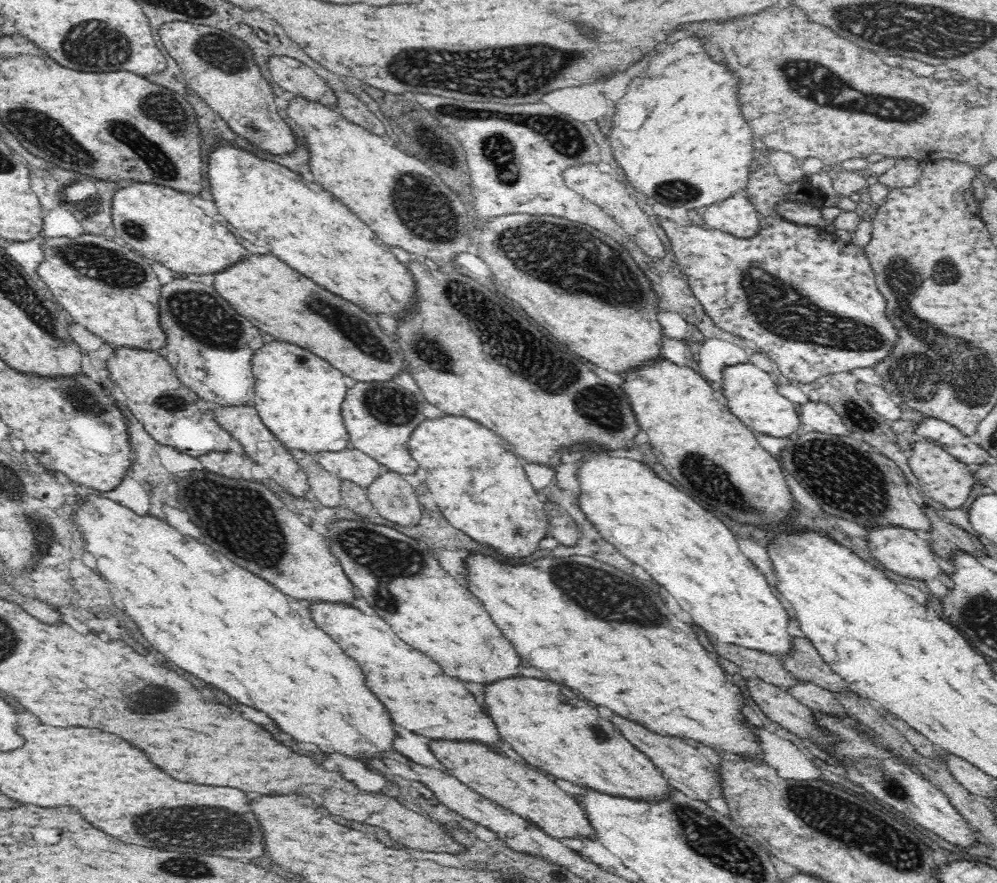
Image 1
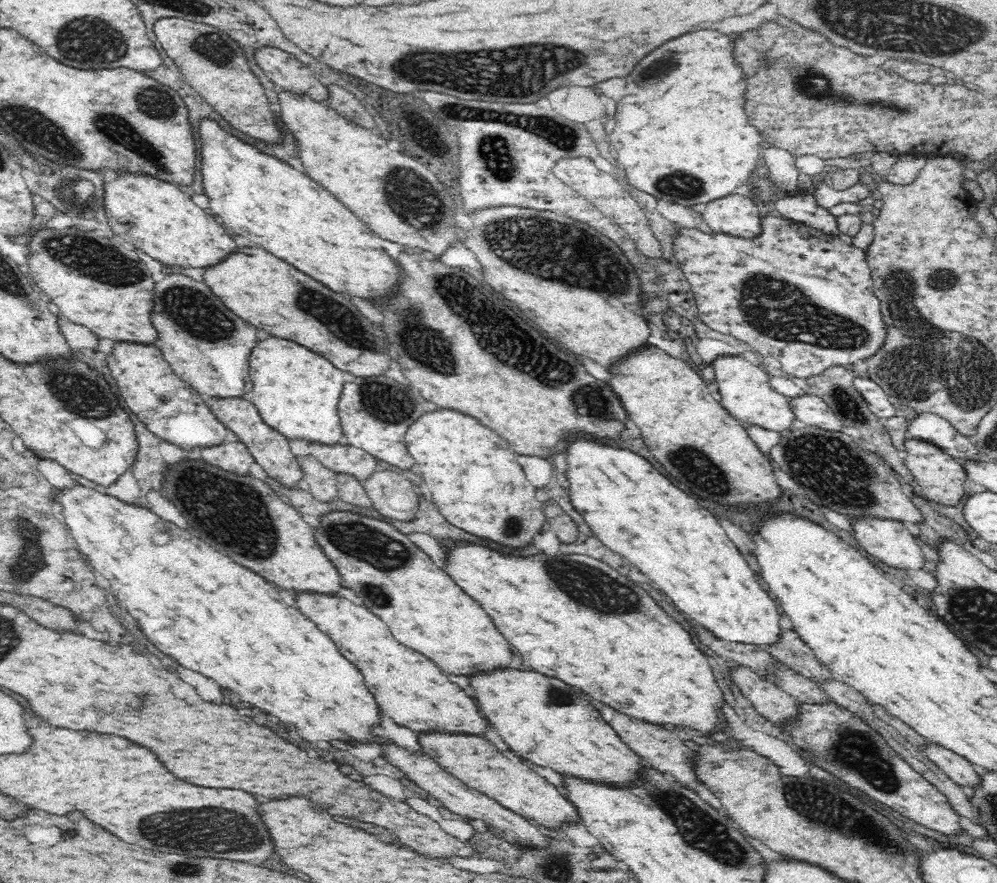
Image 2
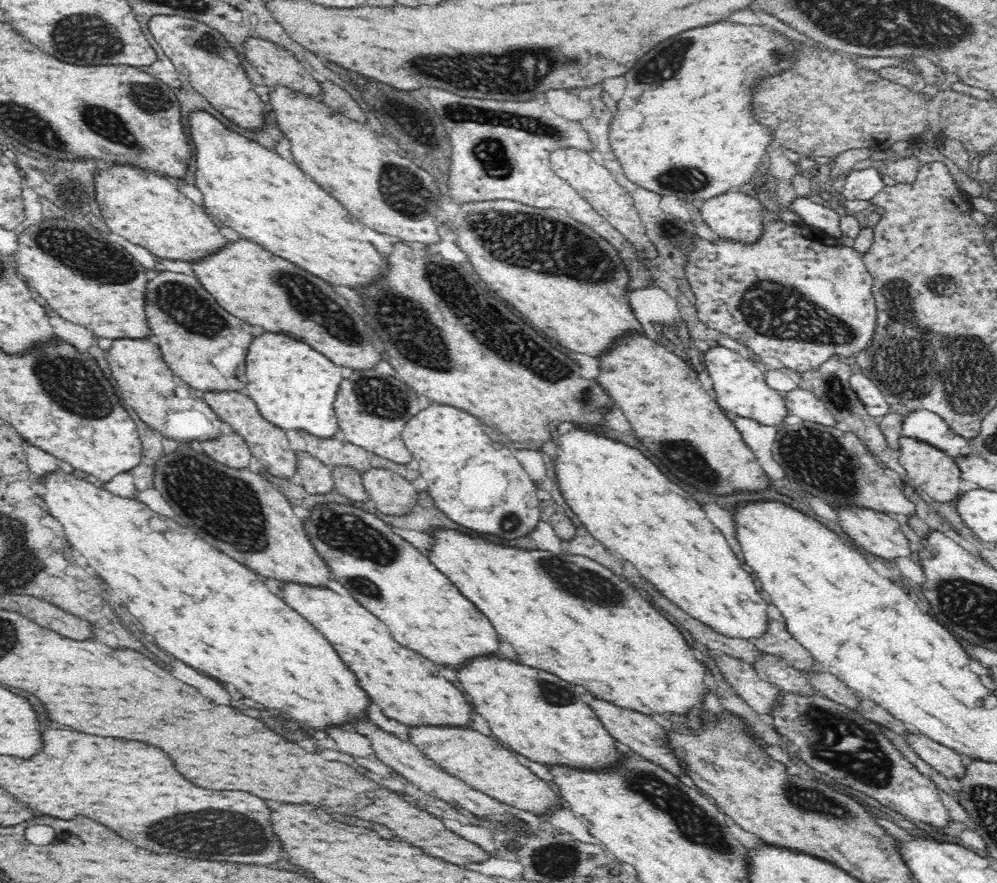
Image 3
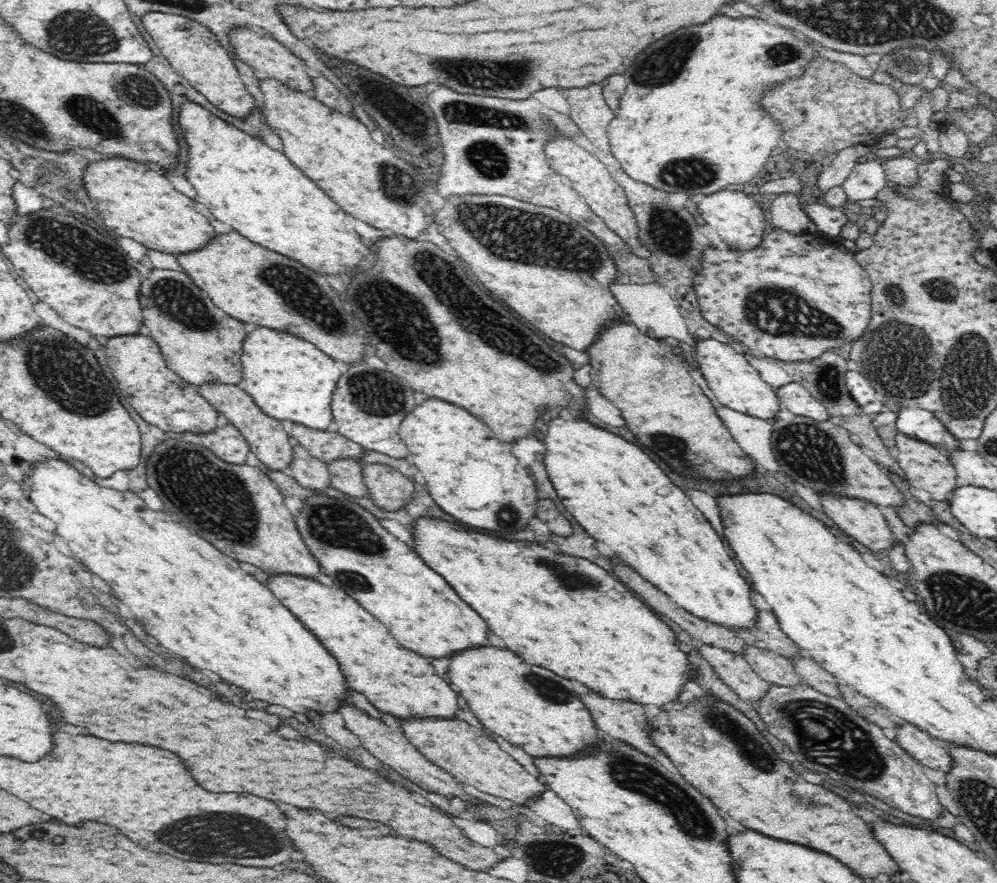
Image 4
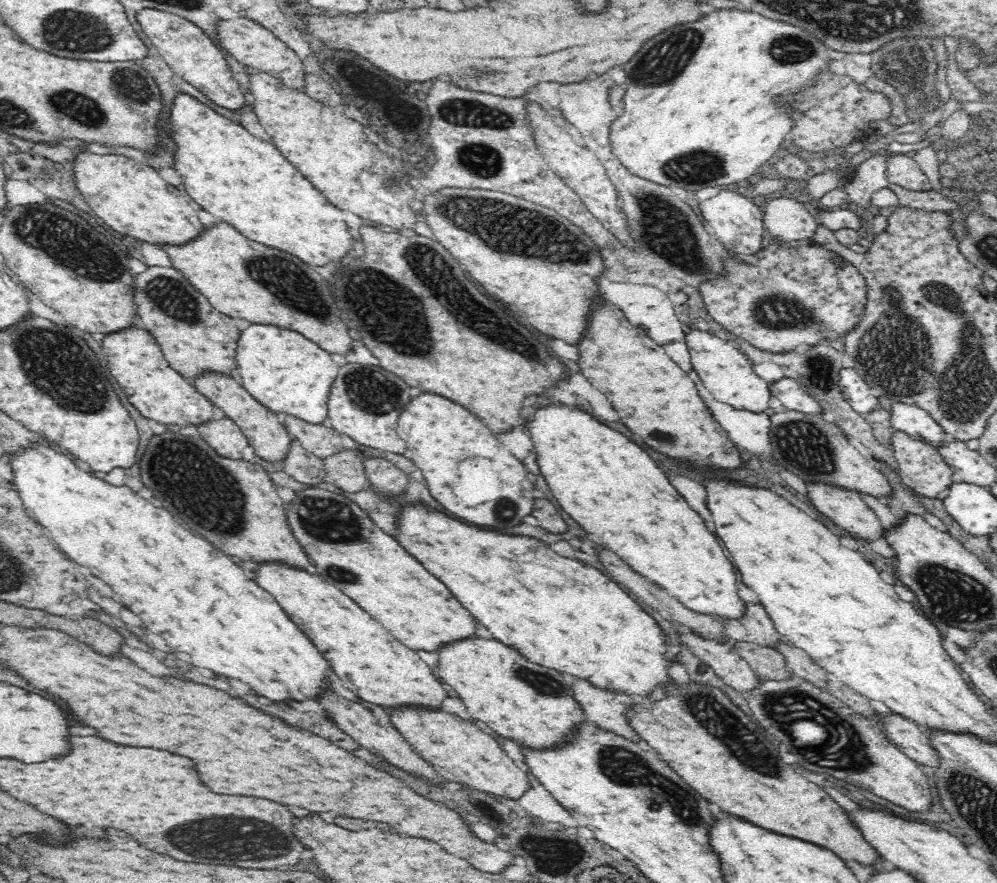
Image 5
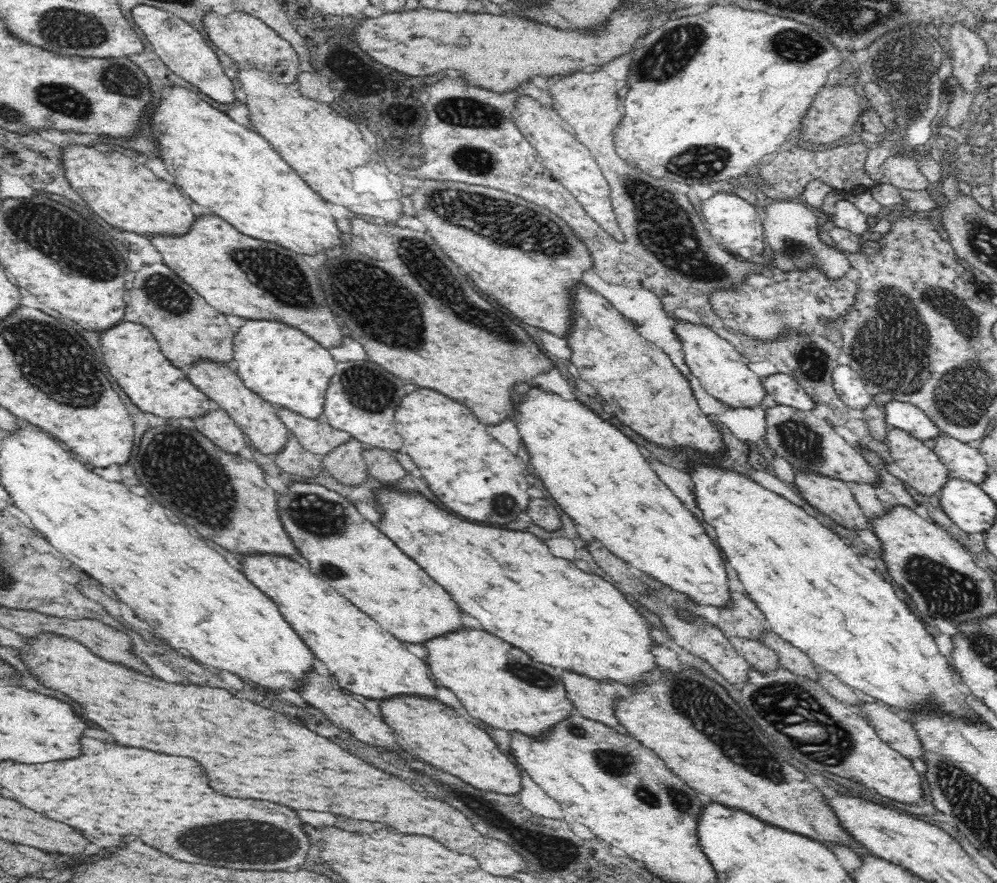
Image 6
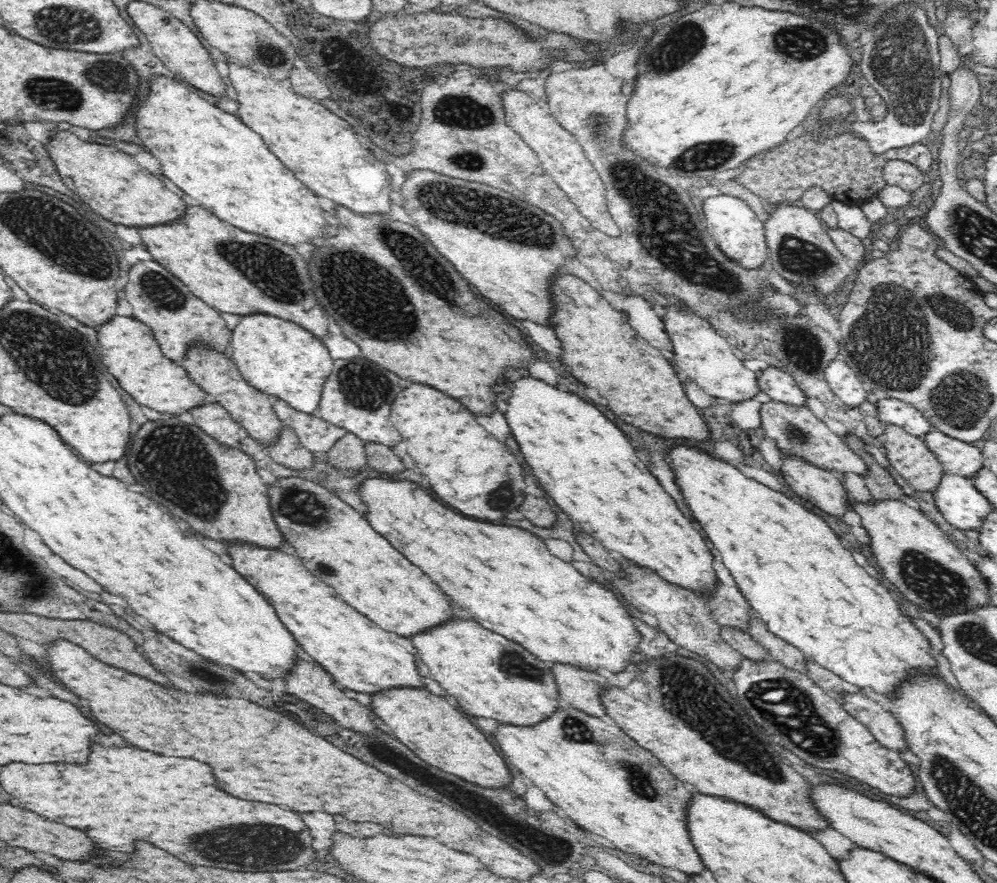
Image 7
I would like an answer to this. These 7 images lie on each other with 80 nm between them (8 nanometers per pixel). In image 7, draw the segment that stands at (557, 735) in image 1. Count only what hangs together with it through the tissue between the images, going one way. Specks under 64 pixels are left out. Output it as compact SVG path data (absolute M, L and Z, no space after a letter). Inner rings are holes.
M455 617L452 622L438 627L410 640L416 644L420 660L429 668L431 677L441 684L470 718L488 718L496 720L497 724L531 728L552 718L564 706L554 677L554 663L538 660L519 644L475 622L461 622Z

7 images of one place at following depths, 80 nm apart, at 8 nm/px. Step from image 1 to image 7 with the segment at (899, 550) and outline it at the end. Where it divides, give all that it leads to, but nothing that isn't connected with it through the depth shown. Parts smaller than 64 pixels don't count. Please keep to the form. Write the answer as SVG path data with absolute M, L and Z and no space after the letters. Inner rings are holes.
M781 456L780 476L797 498L806 498L816 507L842 520L852 512L853 501L848 498L844 481L835 473L822 470L795 456Z

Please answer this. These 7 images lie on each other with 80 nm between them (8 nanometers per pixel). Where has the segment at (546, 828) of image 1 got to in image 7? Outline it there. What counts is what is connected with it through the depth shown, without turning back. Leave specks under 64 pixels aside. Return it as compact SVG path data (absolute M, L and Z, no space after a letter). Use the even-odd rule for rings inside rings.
M411 688L376 692L370 697L373 712L390 727L404 746L428 764L460 776L472 785L490 788L492 792L502 794L504 788L512 786L514 776L504 756L498 754L498 750L486 740L486 736L472 724L470 718L464 718L456 708L450 710L447 697Z

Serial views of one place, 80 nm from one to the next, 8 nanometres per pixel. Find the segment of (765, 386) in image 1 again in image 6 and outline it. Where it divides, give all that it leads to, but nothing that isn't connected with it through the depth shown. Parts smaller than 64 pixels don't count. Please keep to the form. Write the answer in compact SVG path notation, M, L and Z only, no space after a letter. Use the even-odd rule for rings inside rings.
M676 320L676 336L684 348L686 363L691 374L700 381L702 387L732 408L758 408L766 398L764 380L749 368L749 363L738 351L738 345L716 335L710 324L698 325L686 320Z

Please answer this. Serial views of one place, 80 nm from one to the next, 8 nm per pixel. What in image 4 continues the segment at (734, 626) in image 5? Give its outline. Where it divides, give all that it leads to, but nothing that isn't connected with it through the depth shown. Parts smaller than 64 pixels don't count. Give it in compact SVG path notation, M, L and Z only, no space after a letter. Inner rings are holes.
M760 611L758 624L754 632L736 632L746 643L762 650L769 650L787 659L800 658L805 654L780 627L780 621L774 612Z

